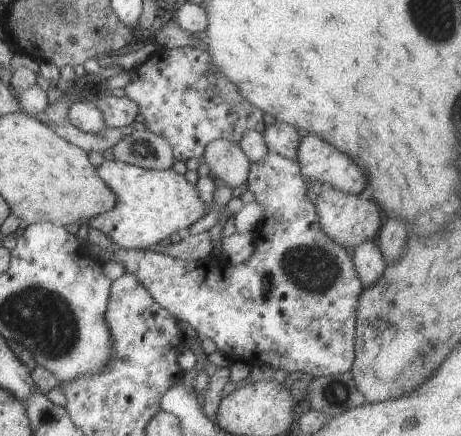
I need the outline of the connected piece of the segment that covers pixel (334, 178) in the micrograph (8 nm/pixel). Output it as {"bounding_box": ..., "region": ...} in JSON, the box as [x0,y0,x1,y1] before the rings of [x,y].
{"bounding_box":[295,134,367,195],"region":[[[302,134],[296,150],[295,160],[299,164],[299,171],[304,180],[308,181],[310,185],[312,181],[309,180],[312,178],[317,186],[330,186],[351,195],[359,195],[363,188],[366,188],[367,180],[364,178],[362,170],[356,166],[356,163],[317,136]]]}

